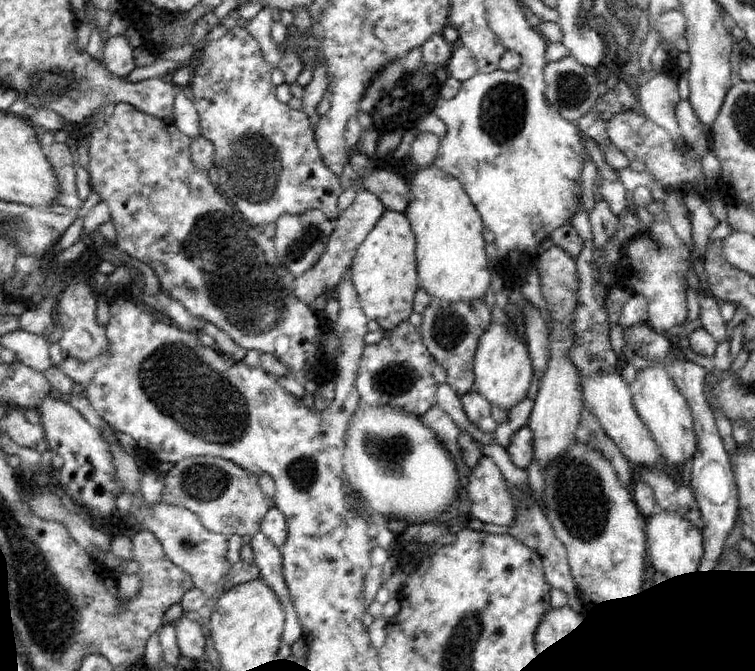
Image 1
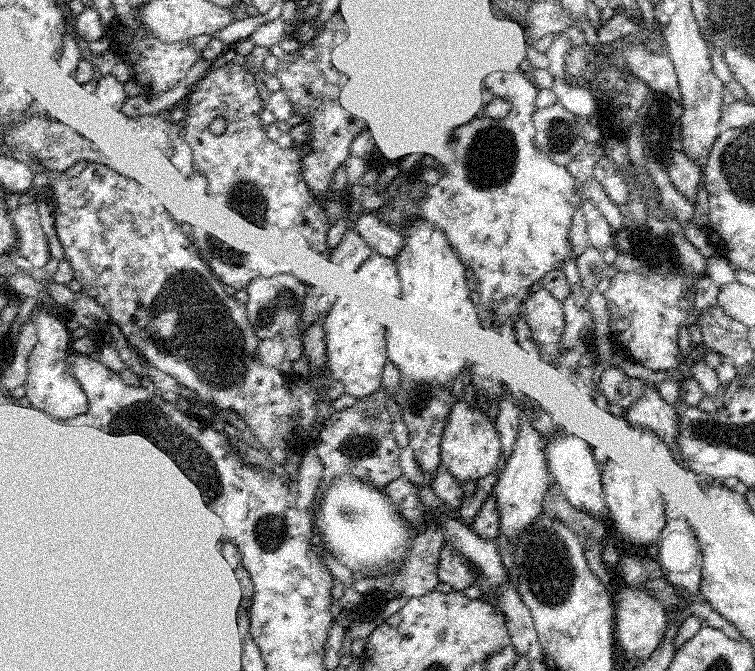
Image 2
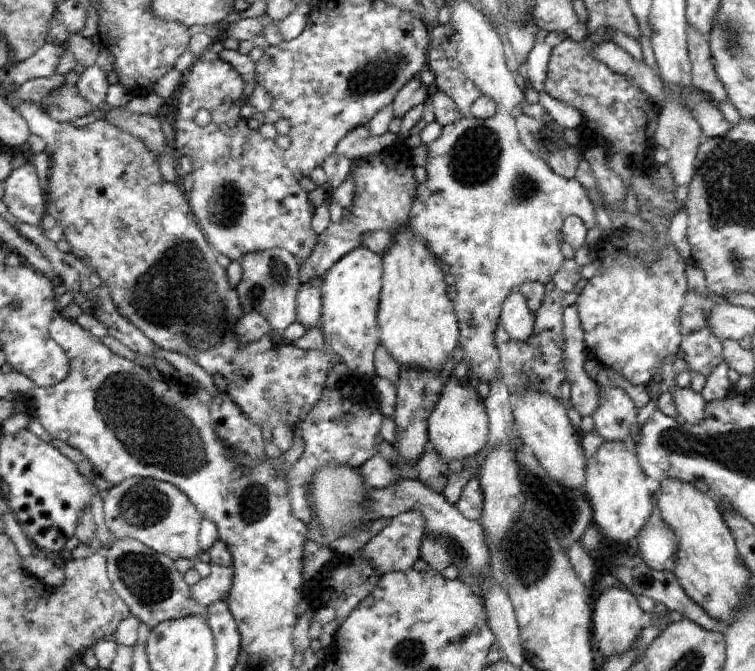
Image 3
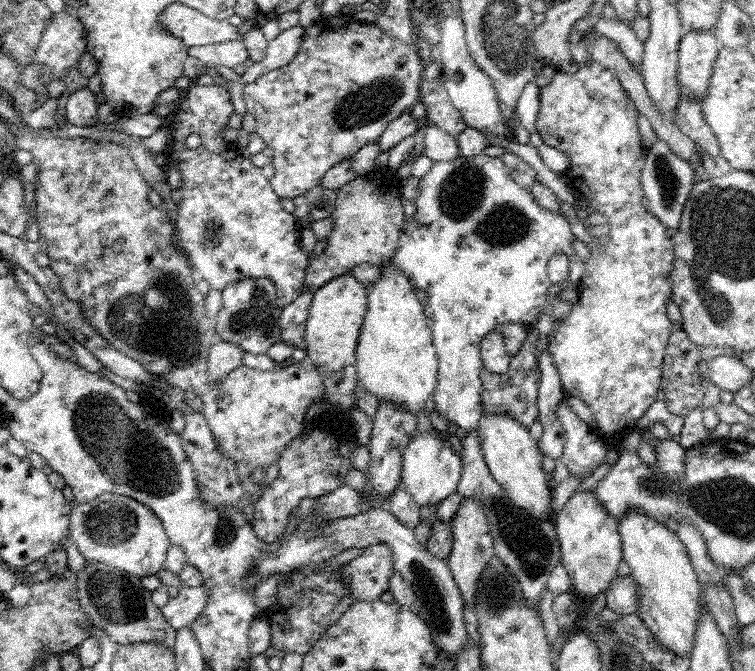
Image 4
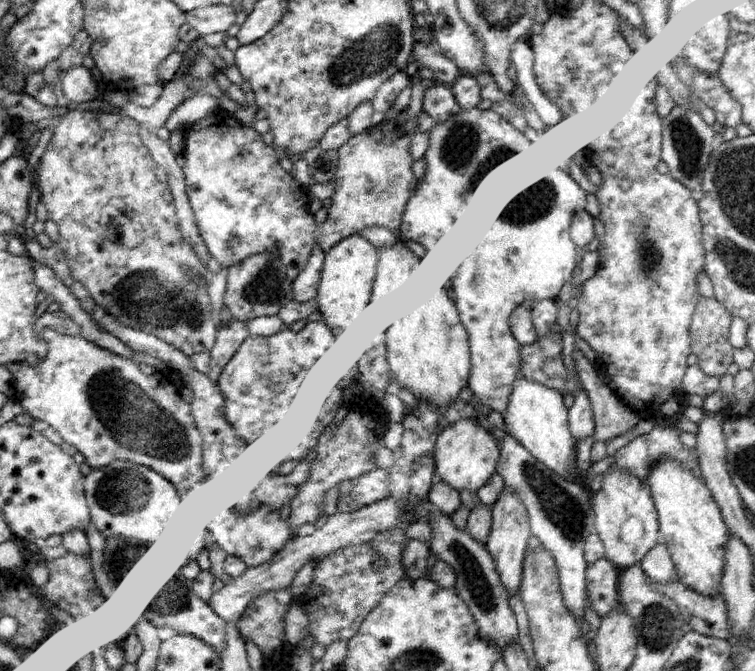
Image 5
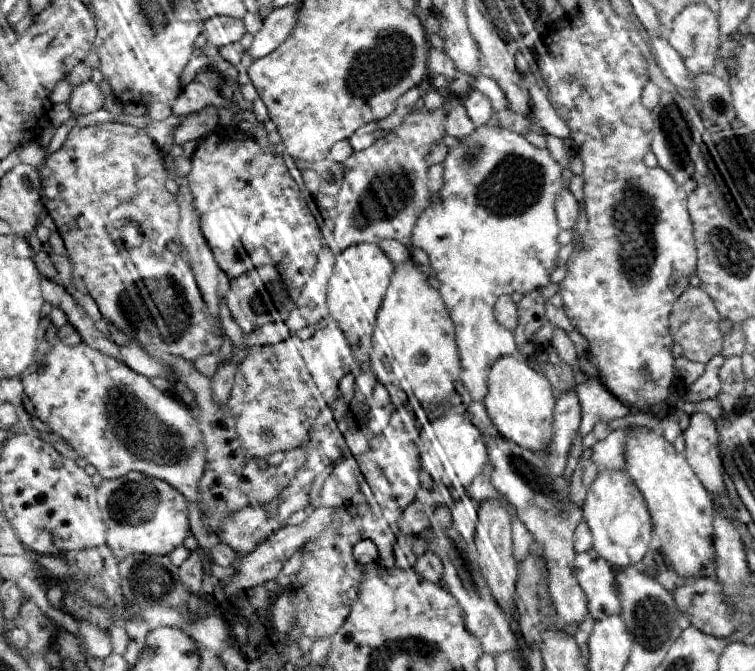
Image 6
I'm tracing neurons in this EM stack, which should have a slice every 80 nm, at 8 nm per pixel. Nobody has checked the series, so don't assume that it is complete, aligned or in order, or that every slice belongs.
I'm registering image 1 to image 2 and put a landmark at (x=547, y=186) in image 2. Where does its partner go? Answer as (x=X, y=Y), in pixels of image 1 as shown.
(x=558, y=141)

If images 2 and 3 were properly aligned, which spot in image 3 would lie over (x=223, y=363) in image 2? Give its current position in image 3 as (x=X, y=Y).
(x=214, y=330)

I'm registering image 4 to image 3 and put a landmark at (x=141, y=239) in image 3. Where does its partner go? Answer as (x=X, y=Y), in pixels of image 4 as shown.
(x=125, y=258)

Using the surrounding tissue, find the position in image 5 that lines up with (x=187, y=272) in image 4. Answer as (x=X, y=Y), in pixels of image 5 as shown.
(x=197, y=244)

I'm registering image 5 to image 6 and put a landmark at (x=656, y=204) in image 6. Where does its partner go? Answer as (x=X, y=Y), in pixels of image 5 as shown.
(x=666, y=214)

